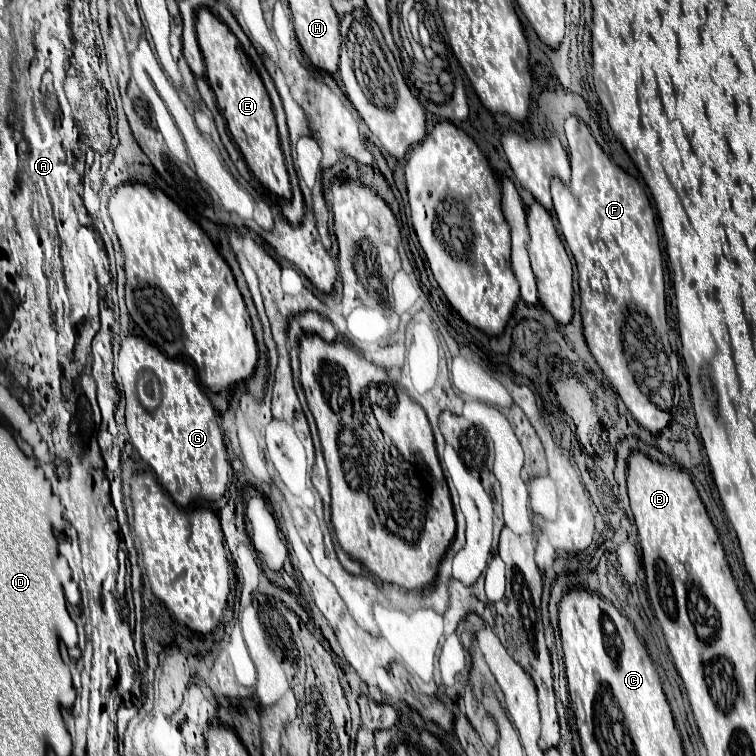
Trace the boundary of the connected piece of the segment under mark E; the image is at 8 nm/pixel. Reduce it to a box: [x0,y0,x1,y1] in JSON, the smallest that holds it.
[197,8,291,200]

